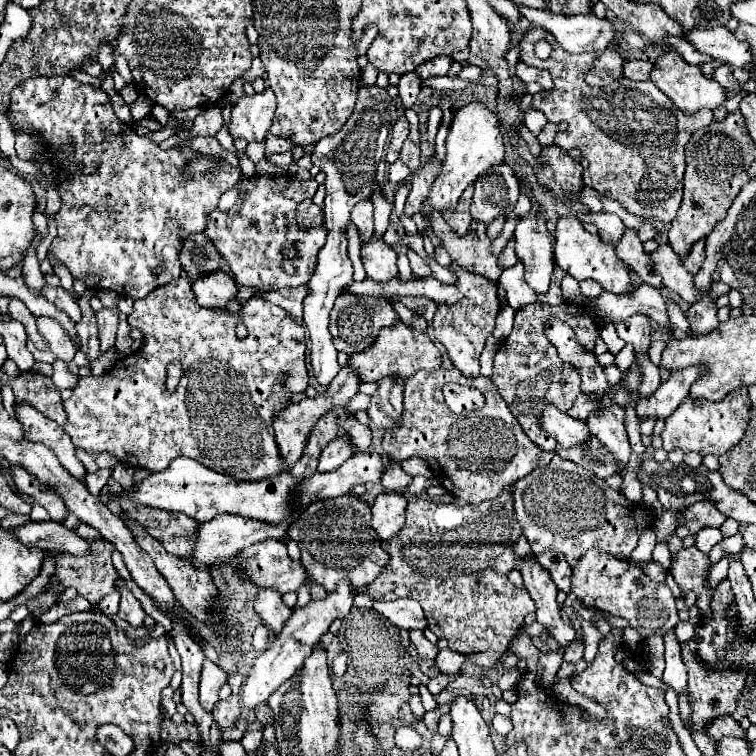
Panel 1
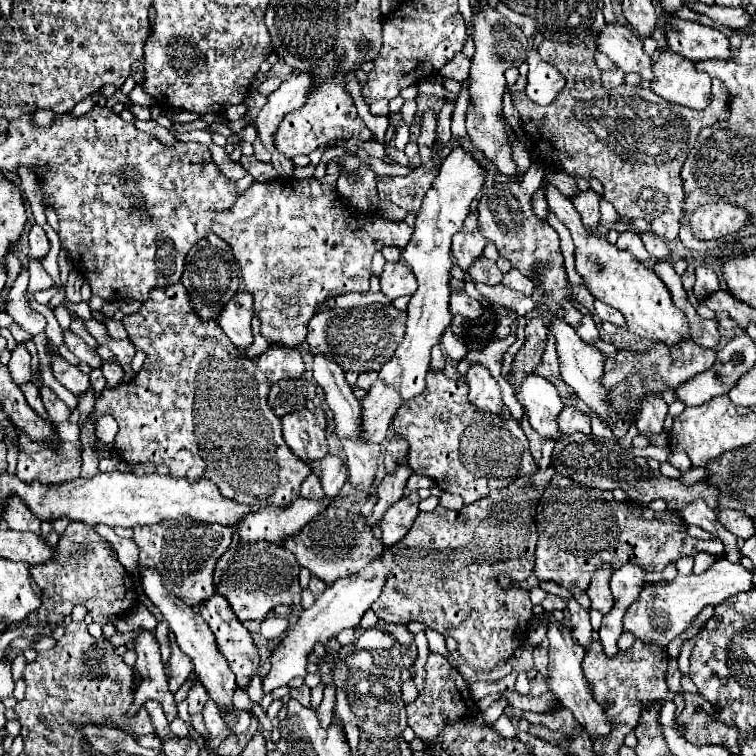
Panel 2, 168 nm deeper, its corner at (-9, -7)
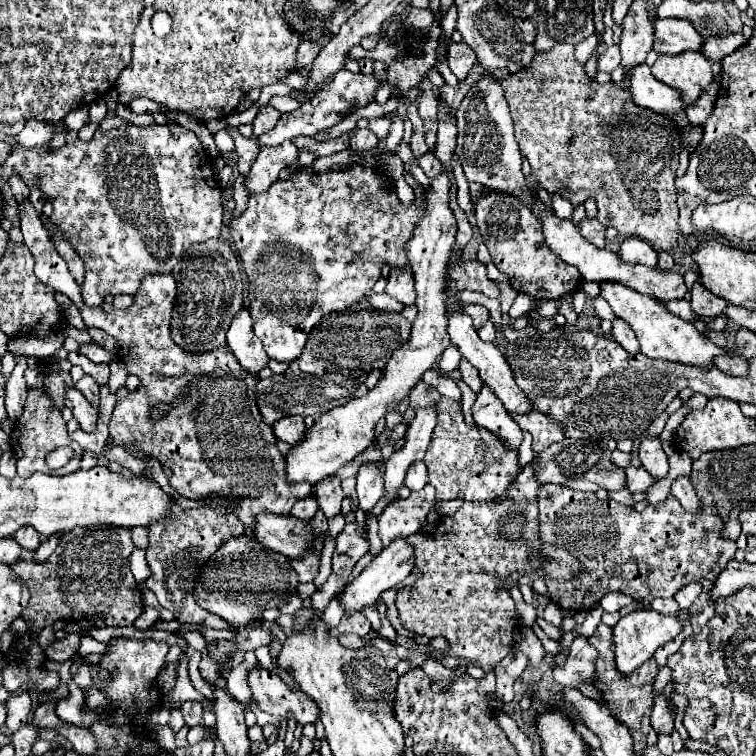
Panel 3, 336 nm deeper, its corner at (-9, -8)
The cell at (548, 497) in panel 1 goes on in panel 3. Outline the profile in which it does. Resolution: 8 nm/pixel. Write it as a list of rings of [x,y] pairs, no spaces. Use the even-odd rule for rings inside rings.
[[[541,485],[537,493],[537,503],[539,503],[541,543],[561,545],[571,553],[577,553],[577,557],[585,561],[585,573],[581,573],[577,581],[545,579],[549,599],[555,605],[559,605],[559,609],[575,613],[593,609],[611,591],[625,593],[635,601],[653,601],[655,597],[673,597],[681,587],[689,585],[689,581],[701,577],[715,581],[737,551],[735,541],[723,539],[721,531],[725,523],[715,507],[703,507],[701,513],[689,513],[681,507],[681,503],[675,497],[669,497],[659,505],[649,505],[643,513],[637,513],[633,507],[615,501],[601,501],[597,499],[595,493],[581,493],[565,489],[561,485]]]

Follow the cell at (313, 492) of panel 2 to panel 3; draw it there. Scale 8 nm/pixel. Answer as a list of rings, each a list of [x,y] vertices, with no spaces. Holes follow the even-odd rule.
[[[307,497],[305,501],[299,501],[297,505],[293,505],[291,509],[291,515],[297,517],[297,519],[311,519],[315,515],[315,511],[319,509],[317,501],[313,497]]]

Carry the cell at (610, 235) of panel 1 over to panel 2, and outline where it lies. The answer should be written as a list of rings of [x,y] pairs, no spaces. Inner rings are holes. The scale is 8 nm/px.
[[[623,230],[623,232],[621,232],[621,236],[619,236],[619,240],[617,240],[617,248],[623,248],[623,250],[631,252],[631,254],[633,254],[637,260],[641,260],[641,262],[645,262],[645,260],[651,258],[649,252],[647,252],[645,246],[643,246],[639,234],[633,232],[633,230]]]

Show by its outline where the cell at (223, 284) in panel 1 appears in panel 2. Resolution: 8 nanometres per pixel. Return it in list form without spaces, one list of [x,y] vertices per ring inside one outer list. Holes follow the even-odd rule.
[[[237,292],[221,310],[219,324],[229,340],[239,348],[249,348],[253,344],[251,318],[253,318],[253,296],[249,292]]]

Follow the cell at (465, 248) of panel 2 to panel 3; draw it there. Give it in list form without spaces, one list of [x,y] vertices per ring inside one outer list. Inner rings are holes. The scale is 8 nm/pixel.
[[[453,259],[449,265],[449,279],[457,283],[459,291],[469,289],[469,291],[479,291],[491,299],[499,297],[499,287],[487,279],[485,265],[475,259],[473,261]]]

